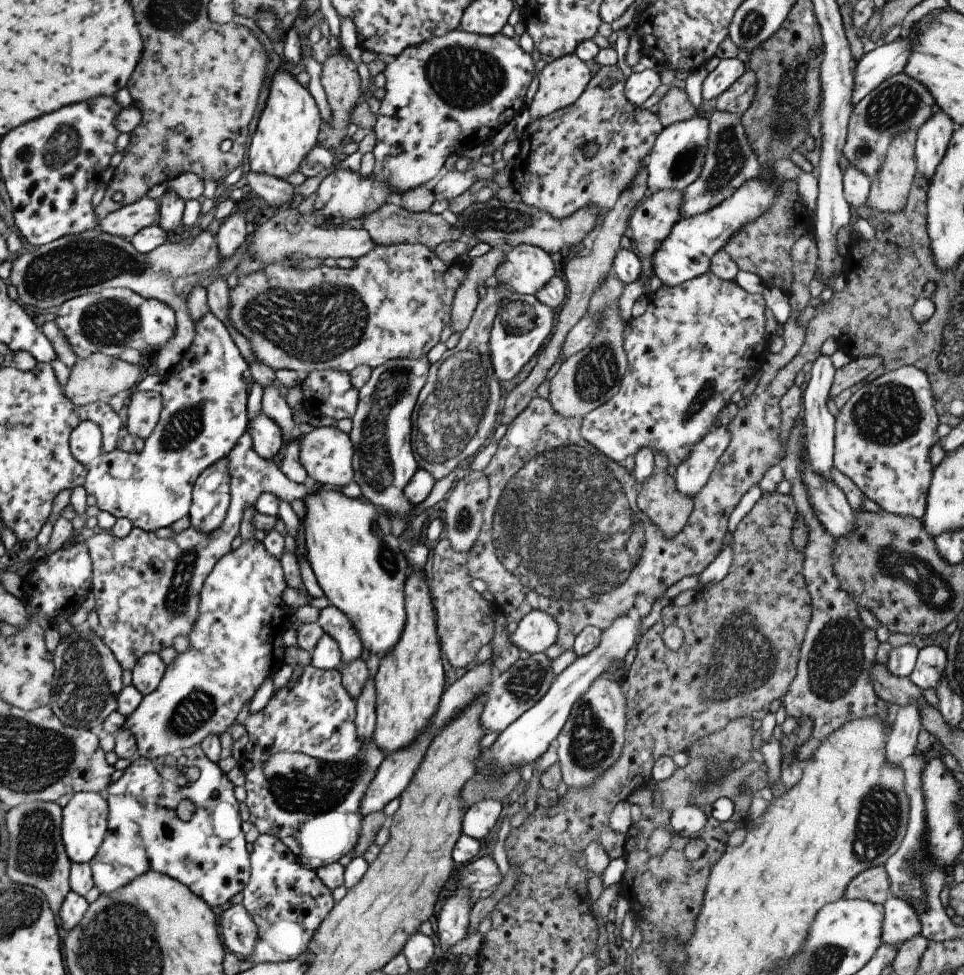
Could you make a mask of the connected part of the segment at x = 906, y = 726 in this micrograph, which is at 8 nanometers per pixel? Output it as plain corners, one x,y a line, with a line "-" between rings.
915,702
899,706
883,748
887,764
902,766
906,758
913,754
921,728
920,718

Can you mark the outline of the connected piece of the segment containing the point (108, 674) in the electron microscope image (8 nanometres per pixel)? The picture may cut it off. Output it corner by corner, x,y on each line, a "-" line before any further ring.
89,627
83,632
79,628
71,628
71,634
67,638
60,638
52,654
52,663
54,666
53,678
51,681
51,698
49,700
49,710
55,715
55,718
68,726
69,728
91,729
102,724
105,717
116,710
117,694
121,687
121,667
115,656
105,644
101,636
95,633

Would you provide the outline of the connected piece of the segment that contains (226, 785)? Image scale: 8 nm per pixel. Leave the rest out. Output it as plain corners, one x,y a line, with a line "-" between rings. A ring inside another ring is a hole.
200,745
191,748
189,757
190,763
199,771
194,782
178,786
174,781
162,778
148,758
138,757
123,769
118,780
107,787
103,794
108,810
106,831
97,852
88,862
93,884
100,894
109,894
141,874
155,871
187,886
207,906
215,908
225,904
247,884
250,875
249,854
245,850
246,842
240,828
242,820
238,802
233,796
234,786
226,774
219,770
217,763
205,756
-
181,800
189,800
195,808
193,816
186,822
179,820
175,814
175,807

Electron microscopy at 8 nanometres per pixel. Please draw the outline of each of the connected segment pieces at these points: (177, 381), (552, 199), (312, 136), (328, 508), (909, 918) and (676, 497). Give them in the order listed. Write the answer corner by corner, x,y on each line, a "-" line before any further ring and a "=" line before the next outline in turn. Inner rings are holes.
205,313
194,324
191,344
181,356
181,362
165,374
161,380
159,394
162,406
157,424
144,440
140,452
125,452
121,448
113,450
100,448
100,430
94,422
83,421
71,430
69,450
71,456
87,468
87,476
82,482
85,492
93,495
99,510
109,512
116,519
126,518
133,527
145,532
167,528
182,516
187,516
191,504
191,491
195,479
213,462
217,462
235,446
235,442
247,429
246,402
252,376
249,366
229,336
227,329
213,314
=
598,71
592,73
583,92
569,106
529,120
518,138
519,152
509,162
512,174
510,186
517,191
520,201
527,206
539,208
541,212
547,212
555,220
571,216
579,208
591,204
597,208
597,225
600,224
605,214
613,208
619,194
637,174
641,162
645,161
653,146
655,137
664,127
656,113
641,109
625,98
623,90
626,78
619,78
610,88
604,89
599,88
601,76
605,74
599,74
-
587,142
597,146
597,152
591,158
583,156
583,145
=
283,64
273,73
265,106
251,136
247,148
247,168
251,172
287,178
291,172
297,171
303,158
316,145
321,124
317,106
307,88
300,85
295,80
295,72
=
319,484
315,492
309,490
309,494
303,498
303,540
309,568
325,598
351,622
361,640
362,648
380,658
391,652
391,646
395,646
404,630
404,582
409,566
403,556
405,552
400,545
401,537
395,537
390,532
392,519
383,510
375,508
369,500
363,502
360,497
349,498
340,489
323,484
=
889,892
880,909
883,916
881,918
881,945
887,944
887,946
899,948
903,942
920,934
919,918
905,900
899,900
=
655,471
640,485
635,506
665,538
675,536
693,510
692,498
679,494
673,476

